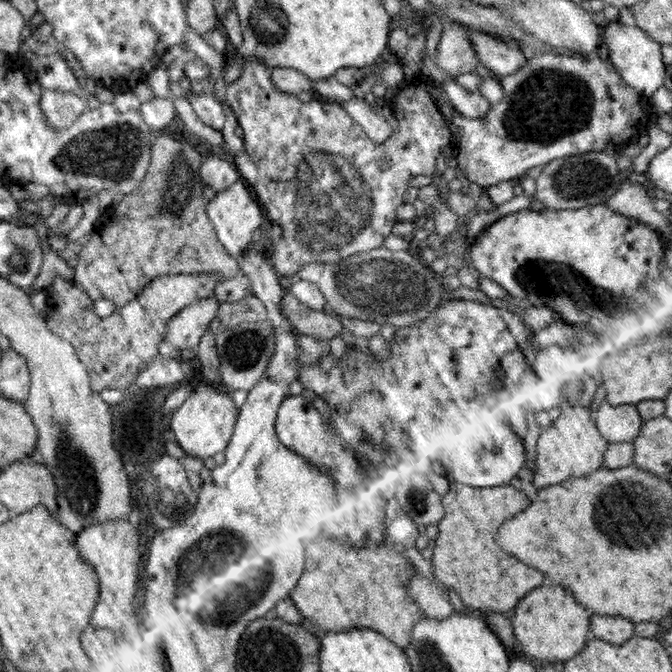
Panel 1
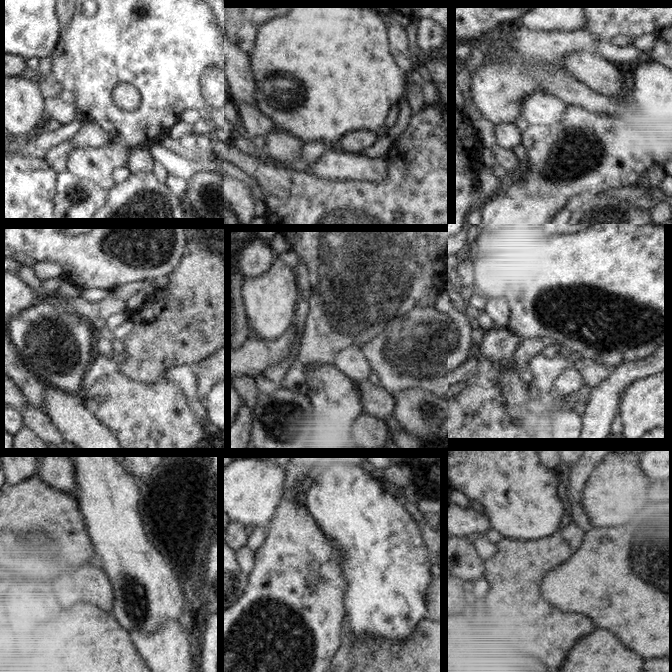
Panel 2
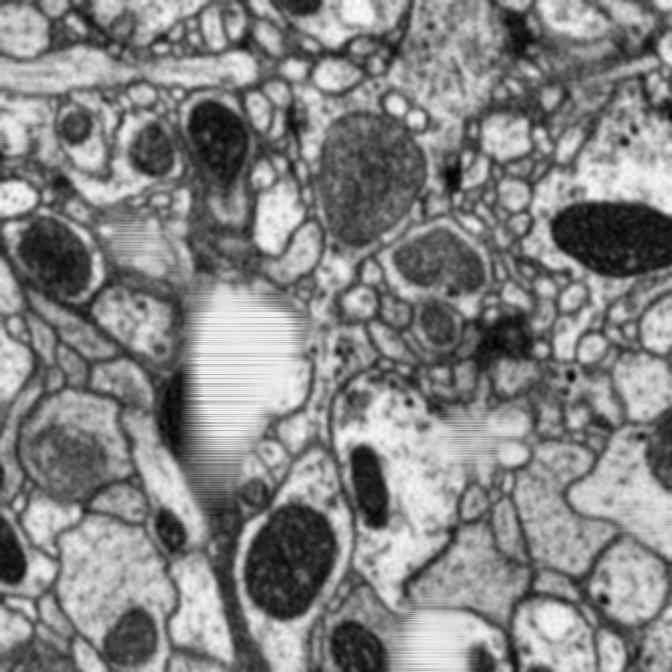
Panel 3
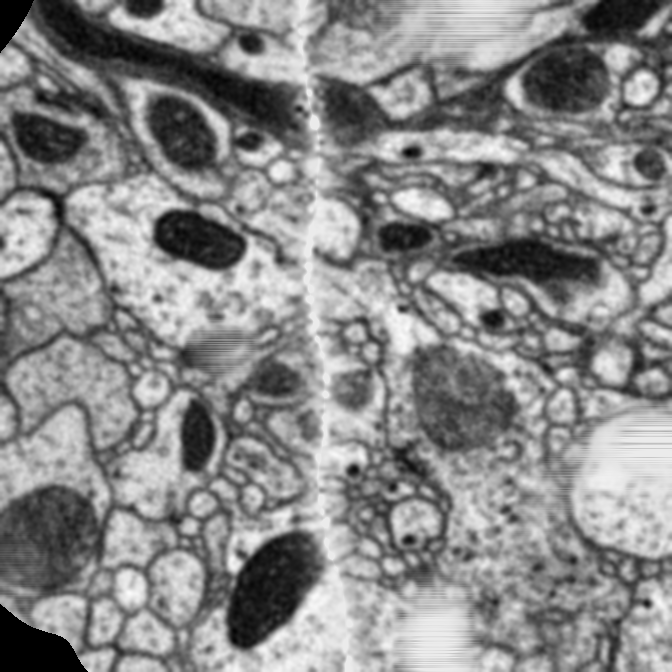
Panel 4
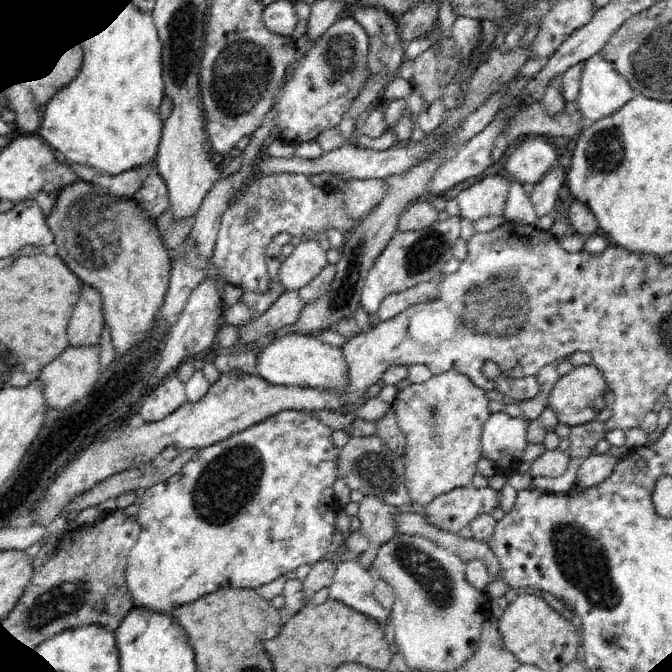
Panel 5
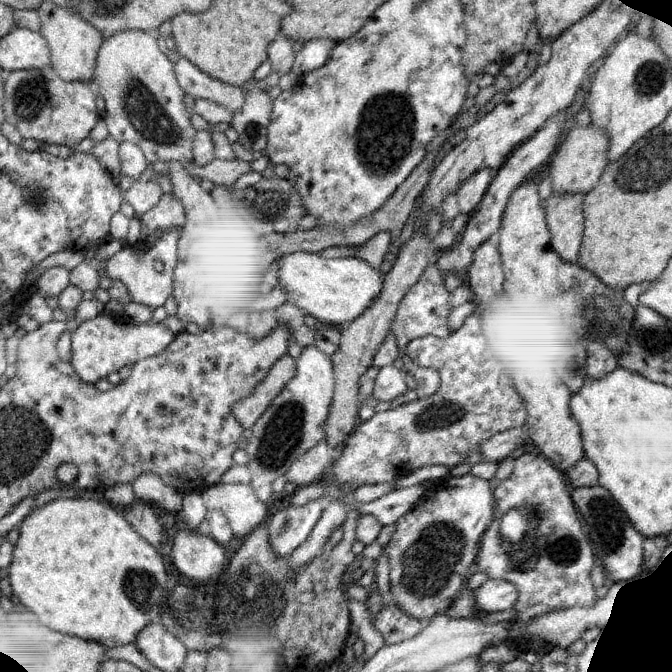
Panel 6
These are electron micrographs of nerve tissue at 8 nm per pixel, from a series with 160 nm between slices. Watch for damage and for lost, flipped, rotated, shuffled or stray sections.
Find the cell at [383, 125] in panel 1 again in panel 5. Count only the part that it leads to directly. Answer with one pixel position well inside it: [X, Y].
[519, 208]

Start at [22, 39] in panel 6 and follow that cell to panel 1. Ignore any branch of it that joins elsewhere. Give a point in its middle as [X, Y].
[623, 424]

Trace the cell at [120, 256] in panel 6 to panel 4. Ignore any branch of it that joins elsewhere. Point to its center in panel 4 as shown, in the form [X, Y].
[347, 460]

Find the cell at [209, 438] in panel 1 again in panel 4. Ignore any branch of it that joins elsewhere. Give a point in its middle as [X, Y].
[335, 226]

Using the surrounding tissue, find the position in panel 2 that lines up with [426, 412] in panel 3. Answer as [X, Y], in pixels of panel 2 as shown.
[408, 513]

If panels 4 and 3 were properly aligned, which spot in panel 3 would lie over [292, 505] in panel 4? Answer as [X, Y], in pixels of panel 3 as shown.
[549, 269]

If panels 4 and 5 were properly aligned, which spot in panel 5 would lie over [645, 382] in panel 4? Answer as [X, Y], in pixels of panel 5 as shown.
[544, 124]

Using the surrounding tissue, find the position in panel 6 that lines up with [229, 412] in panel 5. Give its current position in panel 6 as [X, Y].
[411, 221]

